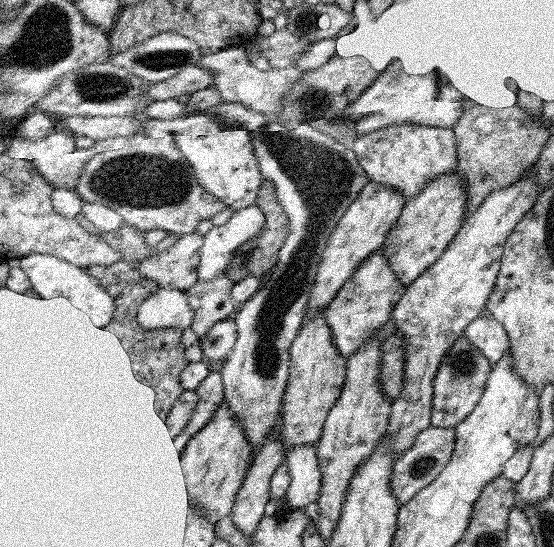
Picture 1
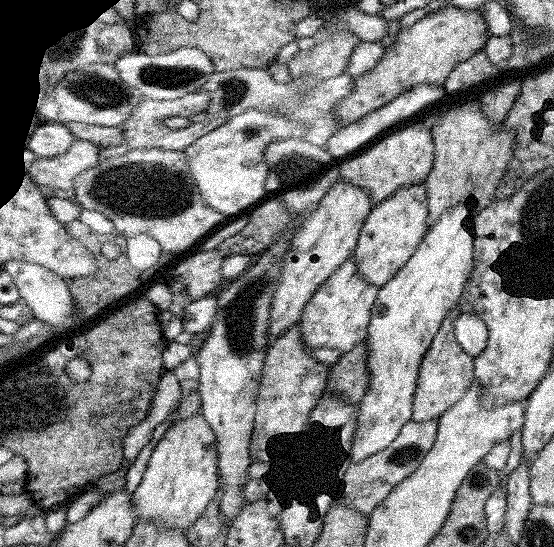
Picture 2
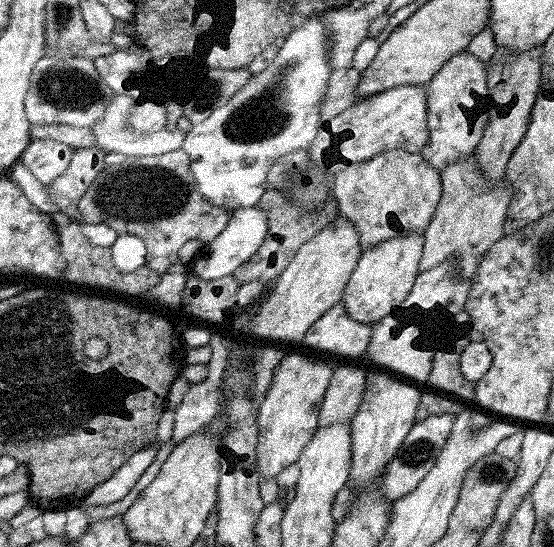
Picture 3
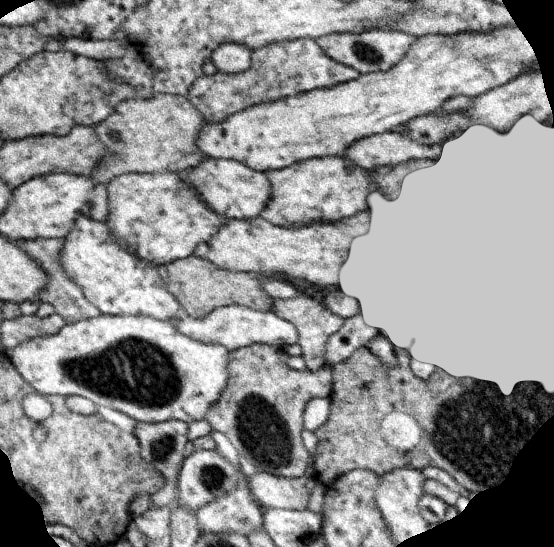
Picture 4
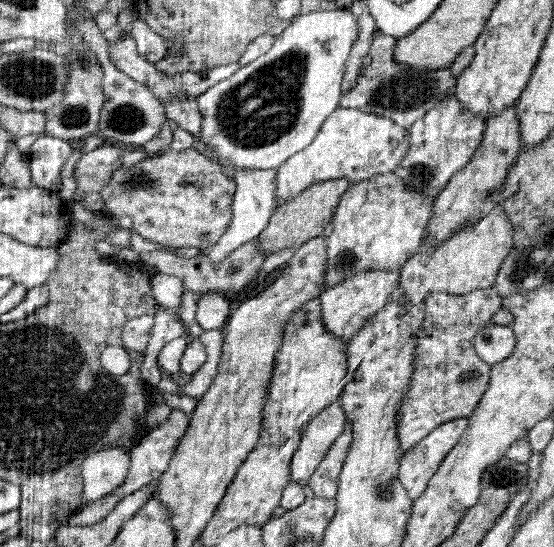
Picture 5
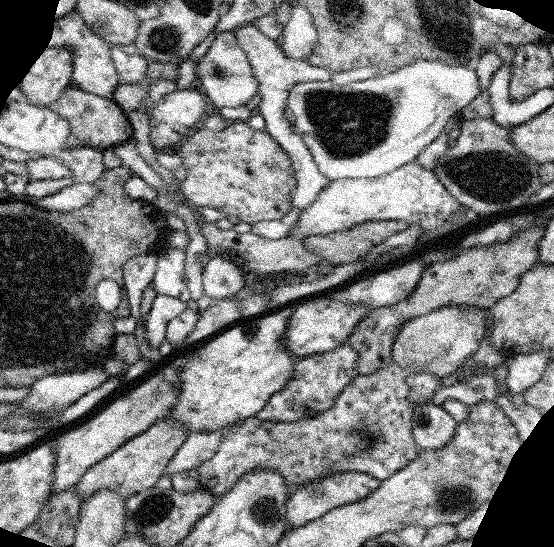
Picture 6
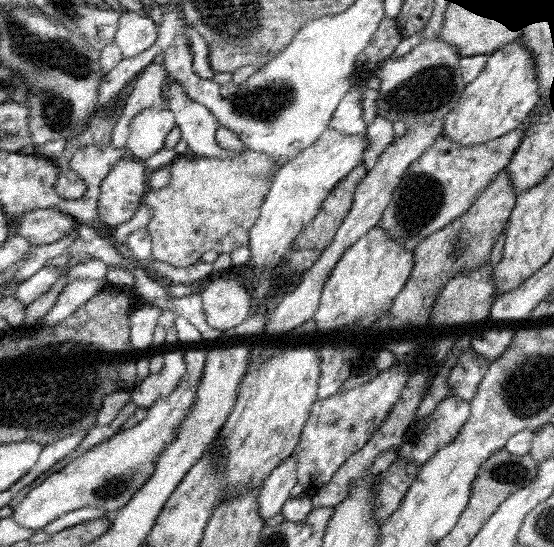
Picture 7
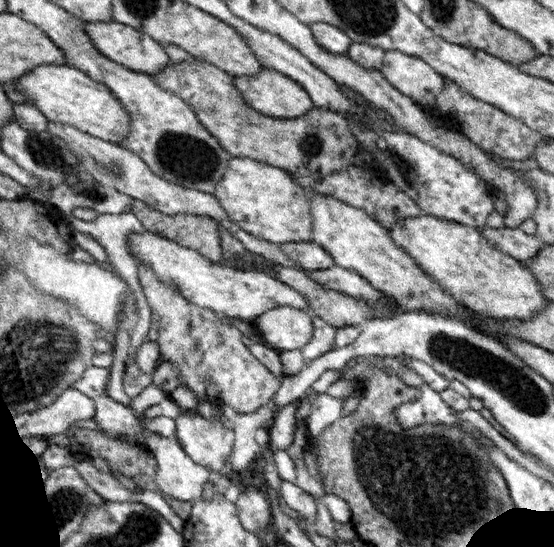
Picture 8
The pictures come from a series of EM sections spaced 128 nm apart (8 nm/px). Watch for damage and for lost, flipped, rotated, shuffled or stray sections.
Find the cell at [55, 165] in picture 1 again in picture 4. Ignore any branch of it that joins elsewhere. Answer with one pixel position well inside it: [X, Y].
[268, 490]

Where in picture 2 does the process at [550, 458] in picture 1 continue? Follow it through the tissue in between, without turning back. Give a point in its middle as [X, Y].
[517, 486]

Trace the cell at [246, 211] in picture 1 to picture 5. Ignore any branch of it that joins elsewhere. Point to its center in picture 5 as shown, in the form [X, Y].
[257, 200]

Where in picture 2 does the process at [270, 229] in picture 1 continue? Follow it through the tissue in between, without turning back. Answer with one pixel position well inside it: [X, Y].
[270, 219]

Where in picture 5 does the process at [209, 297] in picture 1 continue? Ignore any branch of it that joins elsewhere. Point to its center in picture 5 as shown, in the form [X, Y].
[201, 275]

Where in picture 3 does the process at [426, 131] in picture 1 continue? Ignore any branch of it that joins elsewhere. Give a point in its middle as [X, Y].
[396, 193]

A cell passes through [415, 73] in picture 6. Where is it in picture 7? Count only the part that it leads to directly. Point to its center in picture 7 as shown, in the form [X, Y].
[286, 108]

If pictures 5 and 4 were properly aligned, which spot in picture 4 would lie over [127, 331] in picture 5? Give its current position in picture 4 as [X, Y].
[395, 369]

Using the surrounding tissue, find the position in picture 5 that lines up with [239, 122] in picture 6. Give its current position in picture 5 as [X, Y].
[163, 154]

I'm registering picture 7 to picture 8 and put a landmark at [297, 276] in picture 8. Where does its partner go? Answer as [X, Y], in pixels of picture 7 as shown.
[274, 319]

